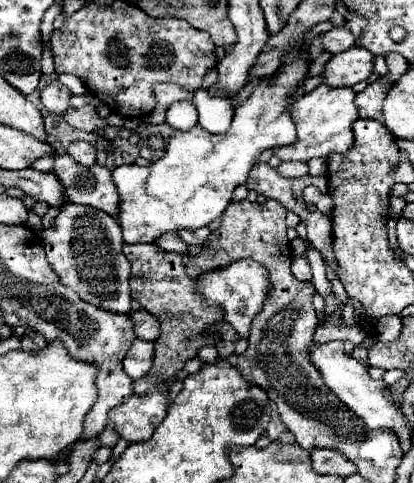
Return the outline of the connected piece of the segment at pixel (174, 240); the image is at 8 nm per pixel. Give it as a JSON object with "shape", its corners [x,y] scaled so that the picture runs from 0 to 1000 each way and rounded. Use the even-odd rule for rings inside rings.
{"shape":[[[386,489],[386,501],[372,501],[382,513],[391,518],[411,518],[411,522],[449,522],[449,505],[430,493],[430,489]]]}

